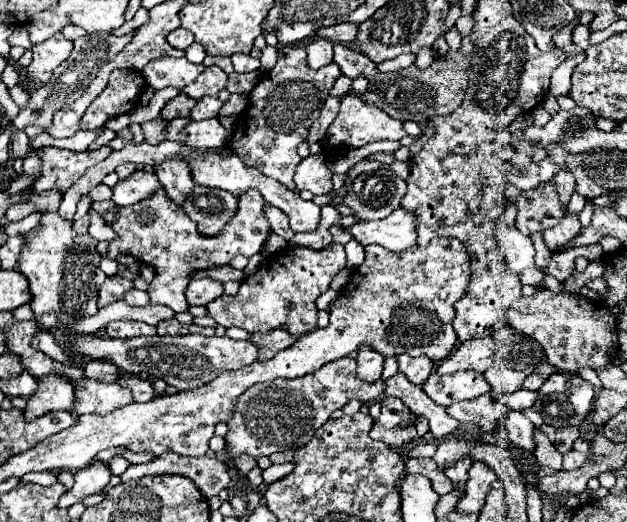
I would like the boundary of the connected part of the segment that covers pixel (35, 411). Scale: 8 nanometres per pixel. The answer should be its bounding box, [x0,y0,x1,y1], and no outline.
[25,375,73,421]

